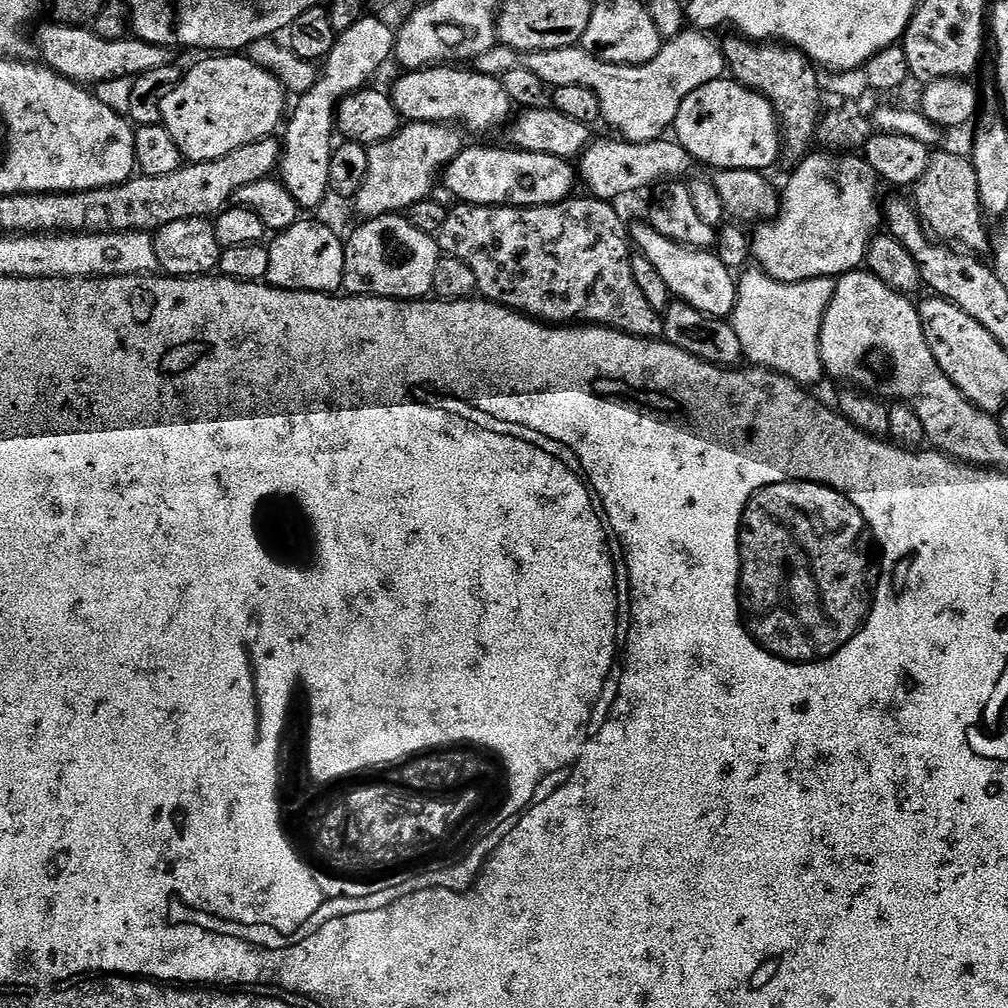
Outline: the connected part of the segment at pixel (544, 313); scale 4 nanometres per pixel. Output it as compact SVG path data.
M569 198L564 200L561 204L547 204L545 208L505 208L503 206L497 206L494 204L465 204L463 202L457 203L455 206L449 207L448 217L446 218L446 226L442 226L440 235L438 237L438 243L440 245L440 251L443 255L453 256L458 258L462 262L466 262L466 266L470 266L470 270L474 270L474 278L476 279L476 286L479 295L486 300L492 300L496 304L501 304L504 308L512 308L516 312L522 312L525 316L531 316L533 320L539 320L546 324L553 326L603 326L606 328L613 328L619 332L625 332L631 336L640 336L643 340L655 340L663 337L664 335L664 317L661 313L654 311L650 303L646 302L645 295L642 294L641 287L638 286L638 282L634 282L634 270L632 269L632 257L634 255L633 245L630 243L630 228L624 220L615 212L613 205L607 200L598 200L595 198L587 198L588 200L576 200L577 198Z

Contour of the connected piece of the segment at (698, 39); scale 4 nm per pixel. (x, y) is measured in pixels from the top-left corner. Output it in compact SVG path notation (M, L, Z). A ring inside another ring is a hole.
M704 30L680 32L672 39L665 39L660 45L660 53L650 58L650 62L645 64L607 64L594 58L594 54L587 52L583 46L526 52L523 56L512 48L497 46L475 57L474 68L475 71L487 76L502 78L507 72L521 67L522 64L526 70L534 70L534 74L538 74L538 78L542 78L542 82L546 82L553 89L562 86L586 86L594 90L594 94L598 94L598 102L602 106L603 123L605 125L608 123L616 131L613 133L619 134L625 140L633 140L635 144L645 144L651 140L661 139L667 133L664 131L667 128L669 131L675 125L678 118L678 106L682 106L682 102L686 102L686 98L694 94L694 90L721 79L725 75L724 49L708 36L711 35Z

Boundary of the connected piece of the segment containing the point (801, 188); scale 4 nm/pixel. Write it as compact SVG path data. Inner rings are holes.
M816 150L804 157L795 165L796 168L792 172L792 177L788 180L788 185L782 188L782 199L780 202L780 211L776 213L771 220L765 220L755 229L754 235L751 237L752 254L755 263L764 269L764 273L770 278L774 278L778 282L786 282L787 284L797 284L803 280L810 278L822 278L830 276L839 278L848 272L855 272L868 259L868 247L873 236L877 235L879 226L882 224L882 204L876 201L876 184L878 185L878 177L875 170L871 168L860 154L837 154L832 151Z

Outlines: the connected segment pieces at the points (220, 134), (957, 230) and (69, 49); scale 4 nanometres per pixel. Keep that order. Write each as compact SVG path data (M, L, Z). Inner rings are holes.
M212 54L204 59L208 60L200 60L192 69L189 67L185 71L178 86L162 102L164 128L170 130L170 138L178 142L178 150L182 150L185 161L194 164L226 158L226 154L242 146L269 139L275 133L272 131L279 126L280 119L282 124L286 116L284 85L277 76L249 60L247 55Z
M940 152L929 159L926 174L911 189L910 199L920 223L937 241L947 242L957 249L973 254L989 251L988 228L980 221L982 209L978 194L978 174L971 159L955 156L952 152Z
M59 22L44 24L34 32L34 48L40 51L39 59L51 68L58 76L65 76L81 86L96 86L107 80L131 81L142 74L150 74L150 70L159 70L161 66L173 63L173 49L154 46L145 40L129 38L110 42L106 38L98 38L95 31L84 26L65 26Z

